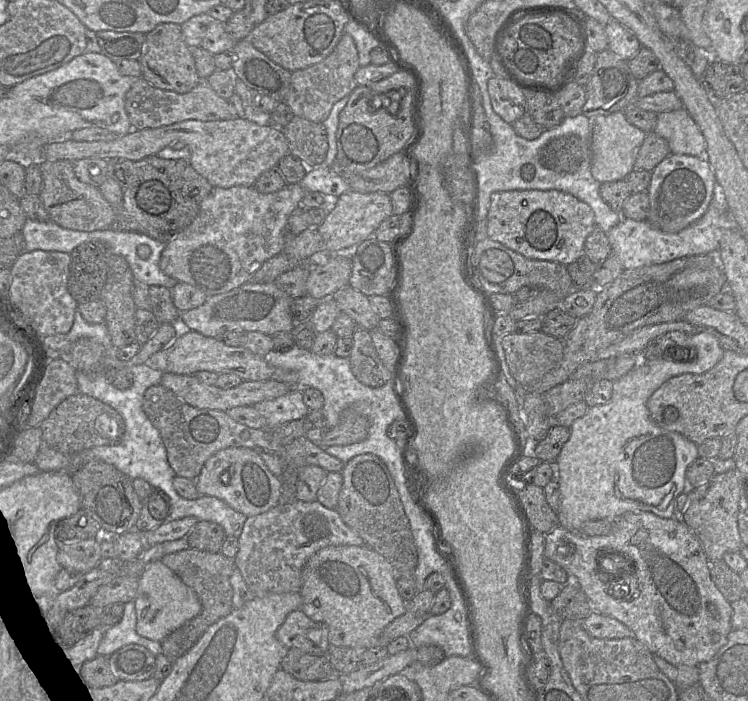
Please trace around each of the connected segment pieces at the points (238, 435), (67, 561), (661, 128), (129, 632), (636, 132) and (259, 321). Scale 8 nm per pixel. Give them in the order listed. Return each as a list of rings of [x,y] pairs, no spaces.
[[[161,384],[150,386],[145,391],[142,407],[160,432],[168,463],[177,476],[195,480],[211,456],[226,448],[243,447],[254,450],[267,468],[281,480],[285,466],[285,446],[273,442],[269,430],[240,424],[223,411],[192,407]]]
[[[94,538],[59,542],[57,560],[62,568],[84,574],[97,567],[102,558],[100,545]]]
[[[685,108],[657,114],[653,132],[667,141],[671,154],[705,157],[705,138]]]
[[[134,601],[124,604],[121,620],[108,627],[97,653],[102,656],[111,656],[119,648],[128,644],[139,644],[146,647],[155,656],[163,653],[161,642],[153,641],[139,635],[136,631],[137,615]]]
[[[624,111],[614,112],[606,116],[596,116],[589,119],[592,125],[592,176],[601,184],[626,179],[634,170],[639,149],[647,133],[632,125],[627,120]]]
[[[246,282],[229,292],[208,297],[201,306],[180,312],[186,326],[204,336],[217,338],[227,331],[261,332],[272,337],[278,332],[294,327],[290,306],[292,298],[280,290],[274,283]]]

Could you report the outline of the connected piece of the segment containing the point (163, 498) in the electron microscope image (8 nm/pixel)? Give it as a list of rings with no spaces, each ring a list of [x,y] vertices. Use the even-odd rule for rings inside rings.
[[[153,488],[151,493],[142,499],[142,509],[135,529],[139,532],[156,529],[170,521],[171,501],[160,489]]]

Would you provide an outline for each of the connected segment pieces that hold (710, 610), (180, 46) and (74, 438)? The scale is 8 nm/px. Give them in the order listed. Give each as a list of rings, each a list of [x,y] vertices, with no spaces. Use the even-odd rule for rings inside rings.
[[[649,511],[627,512],[614,518],[612,522],[612,530],[607,535],[602,536],[584,536],[579,532],[569,531],[564,527],[557,527],[545,535],[544,557],[558,564],[570,577],[571,582],[577,584],[587,597],[593,609],[600,614],[612,617],[627,626],[633,633],[633,637],[648,648],[652,655],[657,655],[672,664],[673,666],[696,666],[707,662],[727,643],[728,634],[732,630],[731,604],[723,597],[711,579],[709,571],[709,561],[704,553],[702,544],[694,532],[680,518],[661,518]],[[631,563],[634,566],[635,577],[638,583],[639,596],[632,601],[621,601],[610,595],[607,591],[608,579],[605,581],[605,568],[612,567],[614,570],[613,577],[616,580],[616,572],[623,564]]]
[[[161,23],[147,33],[139,62],[143,78],[159,89],[187,93],[204,81],[197,73],[194,57],[184,41],[179,24]]]
[[[82,393],[63,400],[39,425],[39,428],[42,431],[43,445],[67,456],[74,456],[97,446],[116,445],[122,441],[125,432],[124,421],[115,409]]]

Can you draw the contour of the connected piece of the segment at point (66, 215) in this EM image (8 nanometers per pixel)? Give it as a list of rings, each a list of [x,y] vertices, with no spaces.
[[[44,161],[39,164],[42,174],[42,189],[39,197],[43,202],[50,220],[71,230],[92,232],[112,228],[114,208],[103,197],[99,188],[86,184],[75,175],[72,161]]]

